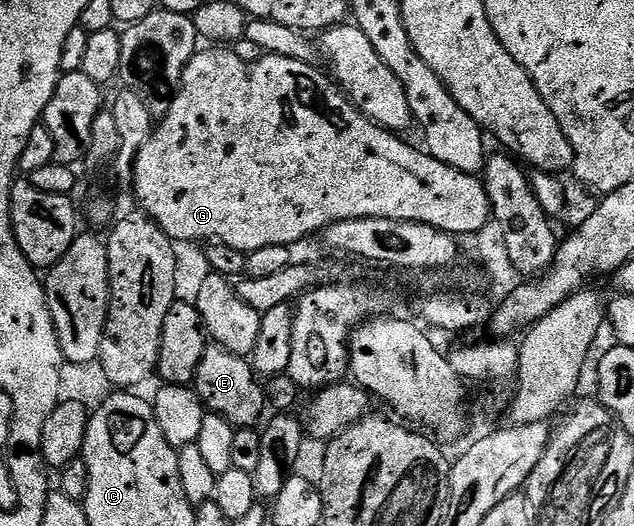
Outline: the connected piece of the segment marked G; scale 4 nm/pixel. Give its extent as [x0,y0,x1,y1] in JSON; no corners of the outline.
[132,49,491,253]

